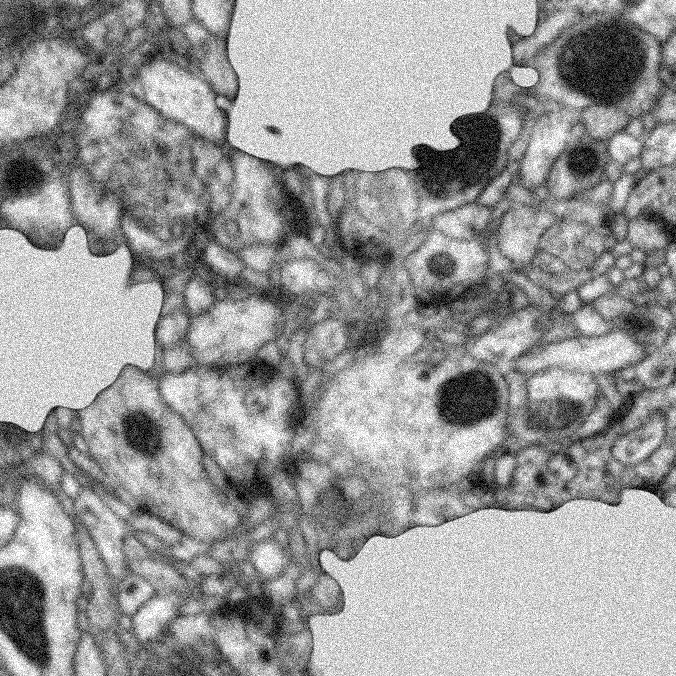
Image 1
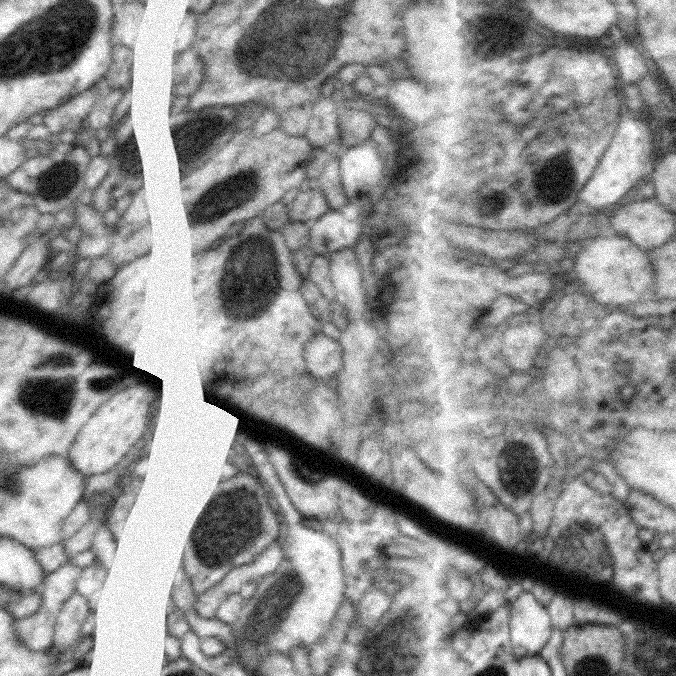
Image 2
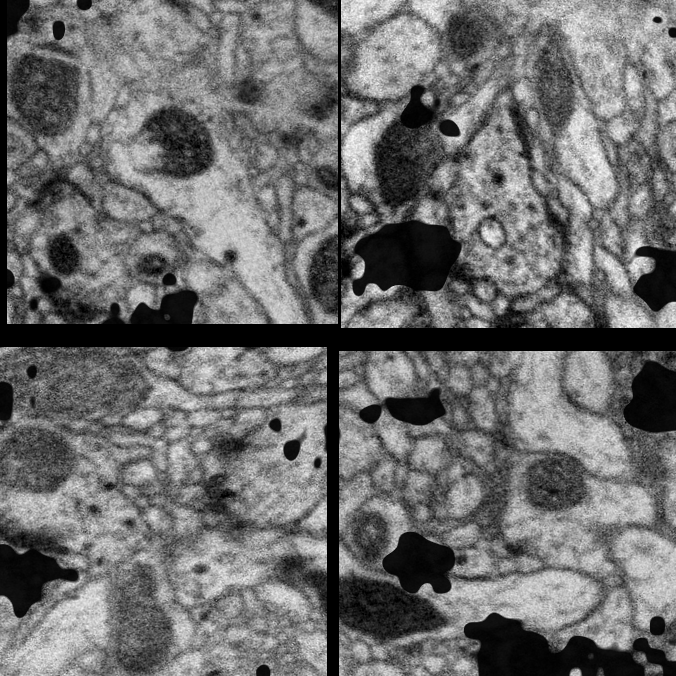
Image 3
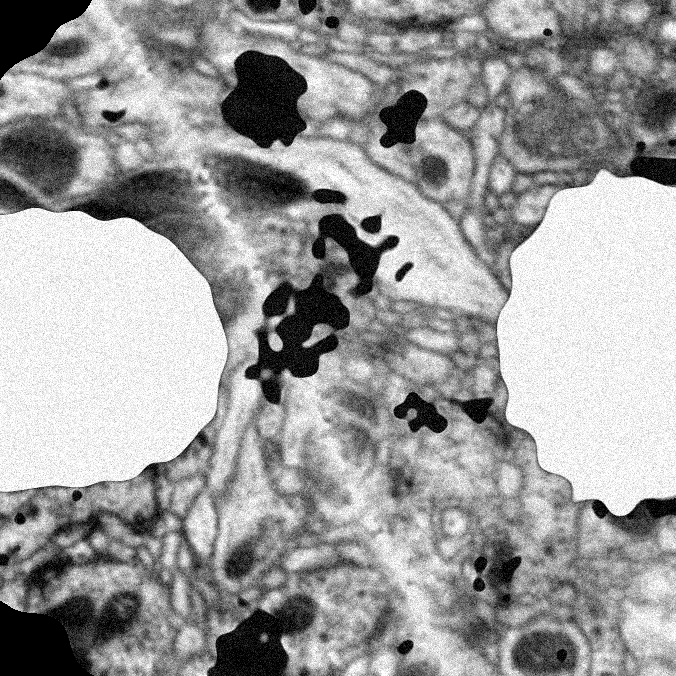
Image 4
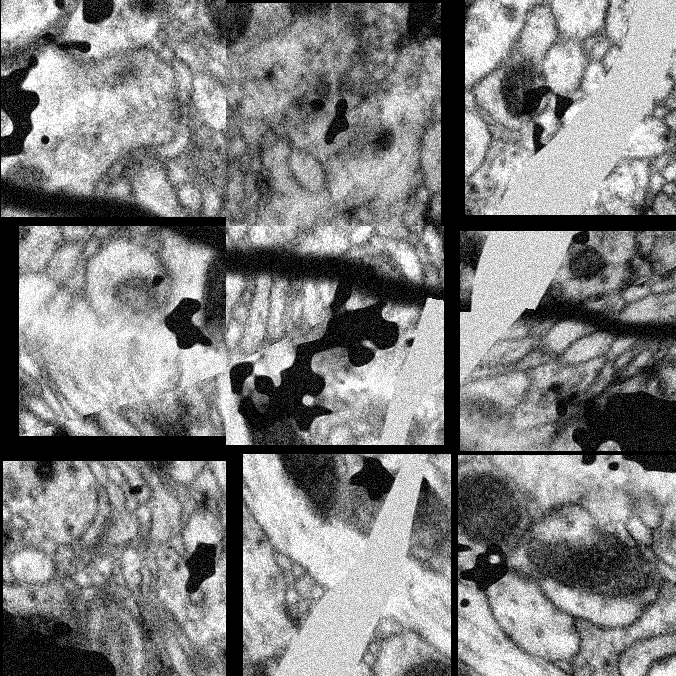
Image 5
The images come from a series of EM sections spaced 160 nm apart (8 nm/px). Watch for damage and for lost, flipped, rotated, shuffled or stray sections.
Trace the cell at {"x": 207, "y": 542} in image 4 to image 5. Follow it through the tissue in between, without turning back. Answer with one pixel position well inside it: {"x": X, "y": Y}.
{"x": 598, "y": 344}

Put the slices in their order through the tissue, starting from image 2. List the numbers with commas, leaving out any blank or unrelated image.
2, 1, 3, 5, 4

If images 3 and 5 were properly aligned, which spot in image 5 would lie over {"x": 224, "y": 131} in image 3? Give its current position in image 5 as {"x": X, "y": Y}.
{"x": 361, "y": 100}

